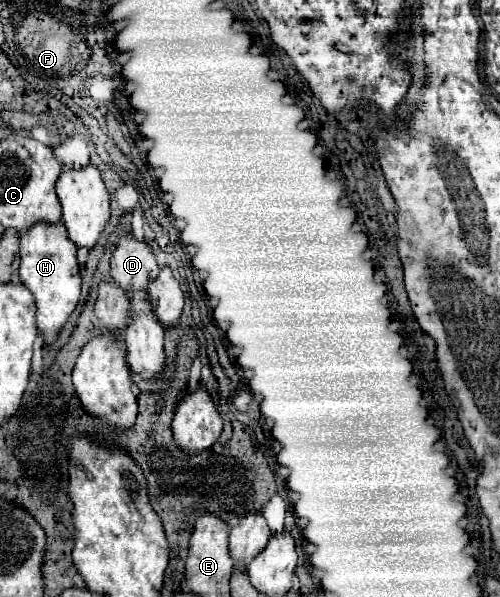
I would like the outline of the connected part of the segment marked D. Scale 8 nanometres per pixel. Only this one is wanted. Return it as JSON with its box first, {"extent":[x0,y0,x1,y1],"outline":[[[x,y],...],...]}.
{"extent":[111,233,159,293],"outline":[[[125,233],[111,255],[111,277],[127,293],[133,289],[147,289],[147,281],[159,273],[155,253],[147,241]]]}

